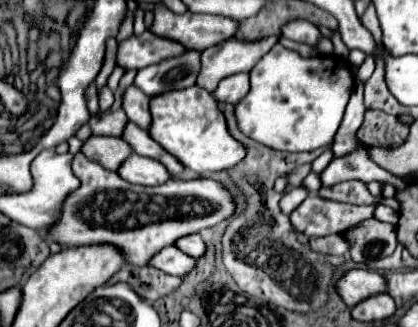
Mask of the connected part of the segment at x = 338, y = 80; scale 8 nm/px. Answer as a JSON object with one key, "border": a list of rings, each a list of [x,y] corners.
{"border":[[[279,42],[249,72],[251,90],[237,104],[239,128],[253,140],[287,152],[311,152],[329,146],[343,120],[355,76],[337,56],[303,58]]]}

